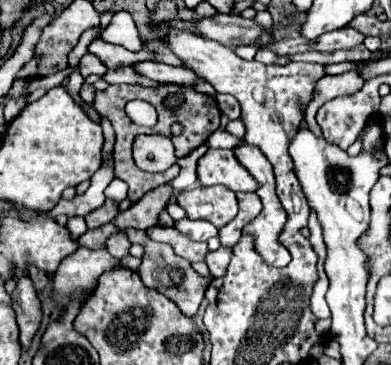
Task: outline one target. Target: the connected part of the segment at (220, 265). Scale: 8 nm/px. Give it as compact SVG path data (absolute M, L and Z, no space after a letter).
M219 247L217 251L211 251L205 259L209 271L213 277L223 277L227 271L227 263L231 261L231 251L233 247Z

